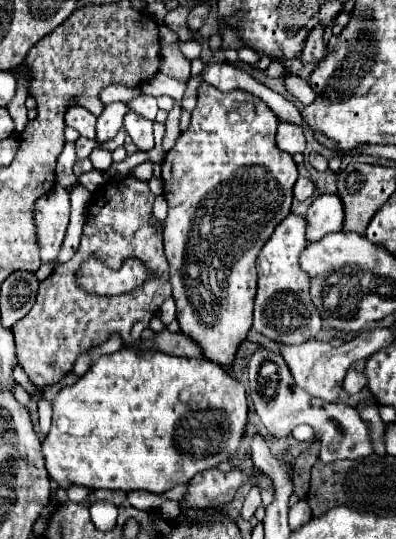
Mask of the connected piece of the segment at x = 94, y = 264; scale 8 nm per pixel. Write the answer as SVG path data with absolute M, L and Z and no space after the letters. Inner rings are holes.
M89 255L77 271L77 285L91 295L113 297L135 291L153 277L155 273L137 257L127 257L119 269L111 269L101 257Z

